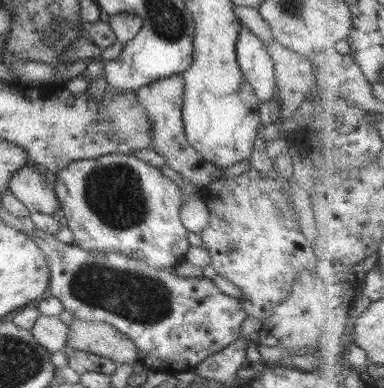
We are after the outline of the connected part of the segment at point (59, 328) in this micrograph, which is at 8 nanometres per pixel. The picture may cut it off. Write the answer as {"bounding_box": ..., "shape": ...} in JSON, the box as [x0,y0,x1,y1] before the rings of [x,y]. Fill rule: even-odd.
{"bounding_box":[30,315,68,354],"shape":[[[40,315],[36,318],[30,333],[38,345],[52,354],[61,351],[62,346],[66,345],[68,326],[62,323],[58,316]]]}

